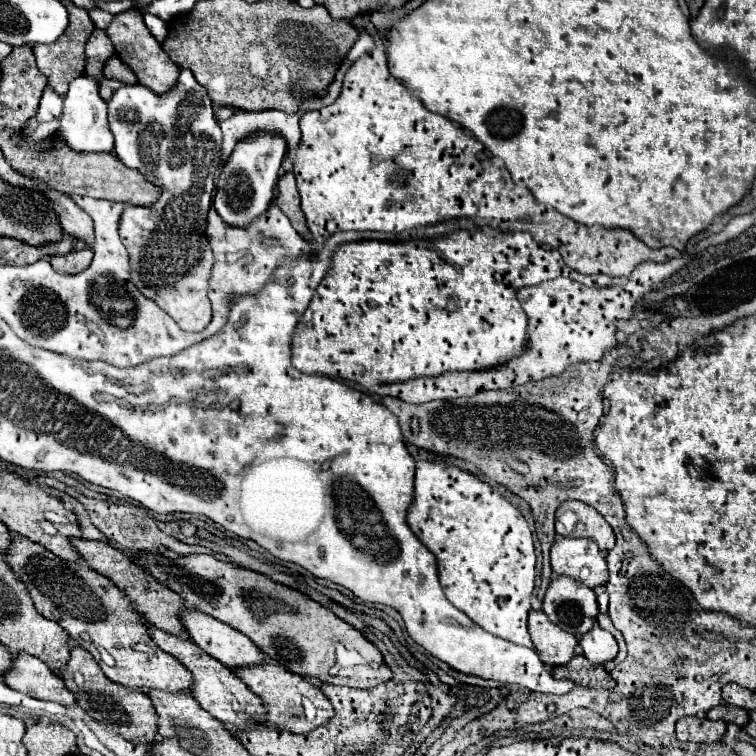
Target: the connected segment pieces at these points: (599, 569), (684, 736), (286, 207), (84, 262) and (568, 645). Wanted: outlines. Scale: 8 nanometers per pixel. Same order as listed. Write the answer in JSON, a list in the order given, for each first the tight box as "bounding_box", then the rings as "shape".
[{"bounding_box":[550,536,608,588],"shape":[[[556,536],[556,542],[550,550],[550,562],[556,574],[572,576],[578,584],[588,588],[608,582],[606,560],[598,550],[598,544],[590,538]]]},{"bounding_box":[676,716,726,742],"shape":[[[684,716],[676,722],[678,740],[686,742],[718,742],[726,730],[726,722],[722,720],[708,720],[700,716]]]},{"bounding_box":[276,174,312,240],"shape":[[[284,174],[278,180],[278,196],[276,196],[276,206],[280,206],[280,210],[290,218],[292,226],[296,228],[296,232],[304,238],[304,240],[312,240],[312,234],[308,230],[306,224],[306,216],[300,208],[300,194],[296,188],[296,180],[294,174]]]},{"bounding_box":[50,248,94,274],"shape":[[[84,248],[84,250],[78,250],[78,252],[68,252],[66,256],[54,256],[54,258],[50,258],[50,264],[56,272],[78,274],[78,272],[84,272],[90,266],[92,256],[94,256],[92,250]]]},{"bounding_box":[528,610,578,666],"shape":[[[530,610],[528,630],[542,662],[560,666],[570,662],[574,656],[578,640],[570,632],[564,632],[560,626],[552,624],[542,610]]]}]

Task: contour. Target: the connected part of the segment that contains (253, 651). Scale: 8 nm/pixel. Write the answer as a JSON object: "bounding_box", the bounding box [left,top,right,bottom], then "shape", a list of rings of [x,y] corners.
{"bounding_box":[180,608,262,668],"shape":[[[184,608],[180,612],[180,620],[182,620],[182,626],[188,632],[190,640],[194,640],[196,646],[200,646],[206,654],[214,656],[226,668],[254,666],[254,664],[260,664],[262,662],[262,652],[256,648],[256,644],[250,638],[246,638],[244,634],[236,632],[234,628],[230,628],[228,624],[224,624],[224,622],[220,622],[220,620],[208,616],[208,614],[204,614],[204,612],[192,610],[192,608]]]}

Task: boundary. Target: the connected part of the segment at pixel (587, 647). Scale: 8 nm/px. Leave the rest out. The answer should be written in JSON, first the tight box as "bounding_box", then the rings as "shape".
{"bounding_box":[580,624,618,664],"shape":[[[598,624],[596,628],[592,628],[590,632],[586,632],[580,638],[580,646],[582,646],[582,654],[596,664],[604,664],[608,660],[614,660],[618,654],[618,642],[614,640],[614,636],[606,630],[602,630]]]}

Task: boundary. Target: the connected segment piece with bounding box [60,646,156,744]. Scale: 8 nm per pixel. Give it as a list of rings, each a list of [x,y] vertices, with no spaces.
[[[80,646],[70,648],[70,660],[60,672],[60,678],[64,680],[66,688],[76,696],[76,704],[88,712],[90,718],[114,726],[114,730],[124,736],[128,742],[134,744],[148,744],[154,740],[156,734],[156,710],[152,706],[152,700],[142,692],[134,690],[122,684],[116,684],[104,676],[98,662],[92,658],[92,654]]]

